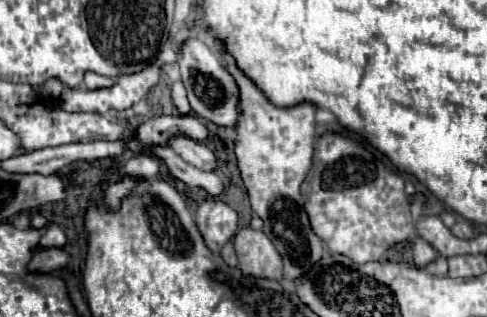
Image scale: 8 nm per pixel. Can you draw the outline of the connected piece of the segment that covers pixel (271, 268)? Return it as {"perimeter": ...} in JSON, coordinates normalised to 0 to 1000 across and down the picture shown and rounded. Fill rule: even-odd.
{"perimeter":[[[503,716],[478,748],[478,773],[483,773],[495,861],[528,880],[581,874],[577,804],[565,792],[561,767],[544,748],[540,729]]]}

